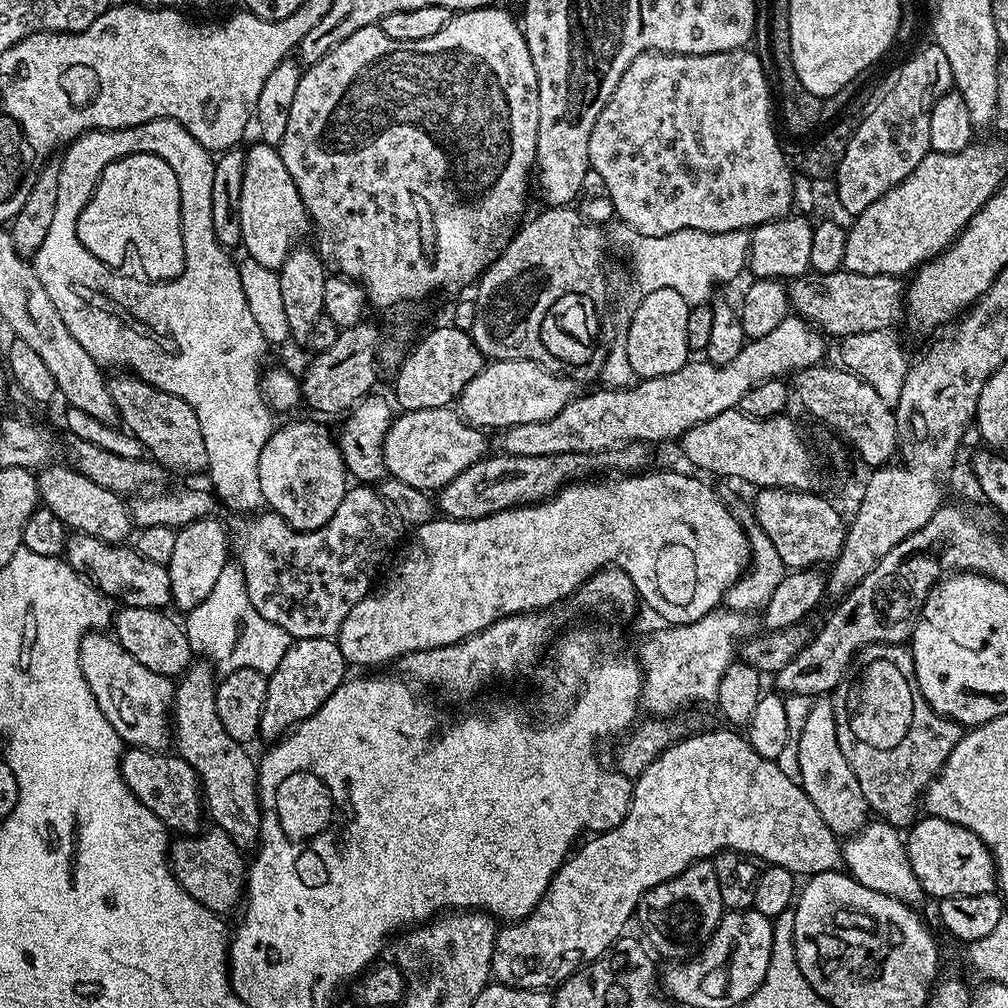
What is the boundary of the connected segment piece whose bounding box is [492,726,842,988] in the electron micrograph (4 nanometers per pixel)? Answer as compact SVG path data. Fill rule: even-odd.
M731 727L716 728L713 732L700 732L697 736L688 736L685 740L677 739L666 749L658 758L654 758L654 762L650 762L650 766L646 766L646 770L642 770L642 774L635 777L632 786L632 801L628 807L626 818L622 818L622 822L618 826L614 826L609 832L602 832L593 835L591 838L585 839L580 849L577 847L575 851L569 855L562 867L554 874L554 878L550 882L550 886L546 890L546 894L538 902L538 906L526 918L515 922L508 922L497 931L496 938L502 938L502 942L496 942L498 952L492 955L492 976L494 978L504 978L504 984L512 988L512 966L514 966L514 956L522 956L522 952L516 948L516 940L522 938L518 934L522 932L530 932L530 930L552 930L552 974L562 977L564 980L568 976L573 976L579 968L594 962L598 957L604 955L613 944L621 939L620 935L624 932L624 927L636 915L636 907L640 905L641 898L649 892L654 886L658 886L662 882L666 882L670 878L674 878L678 874L682 874L682 870L691 868L693 864L699 864L701 860L707 860L716 855L718 852L731 850L734 852L745 852L747 856L756 857L757 861L763 862L765 865L777 864L786 870L790 870L793 874L799 874L804 878L816 876L819 872L835 872L842 860L842 844L841 841L832 833L830 826L826 826L826 822L822 822L822 814L818 814L818 810L814 810L814 802L810 802L810 798L799 783L790 778L786 778L786 774L782 774L782 770L776 765L775 760L764 760L762 754L758 754L752 749L752 743L743 735L740 736L739 731L733 730Z

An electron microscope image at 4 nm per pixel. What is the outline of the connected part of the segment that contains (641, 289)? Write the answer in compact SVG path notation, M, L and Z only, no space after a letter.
M617 223L616 229L610 232L610 240L618 247L624 248L628 255L628 264L632 267L632 288L637 297L650 294L654 290L678 290L682 298L686 298L688 305L707 304L712 300L712 291L716 283L724 284L732 280L741 271L745 271L748 263L748 247L752 241L751 235L745 230L733 232L703 232L702 230L678 230L674 234L665 236L643 236L635 232L629 224Z

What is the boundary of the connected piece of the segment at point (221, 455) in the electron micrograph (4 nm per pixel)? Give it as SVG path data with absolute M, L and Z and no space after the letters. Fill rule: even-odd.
M151 120L145 124L130 126L129 128L102 128L98 132L83 132L77 140L73 140L71 144L63 149L63 155L64 160L61 159L59 161L58 206L54 209L54 222L50 225L50 234L46 234L42 246L37 250L34 257L34 267L38 278L42 282L42 286L46 286L46 290L50 294L54 306L58 306L58 314L62 314L62 322L66 322L66 327L70 329L70 334L74 334L74 338L78 338L79 344L86 350L86 354L90 354L90 358L94 358L96 364L108 370L111 370L111 368L127 370L131 375L136 376L139 380L144 380L150 386L154 386L158 390L166 390L166 394L174 394L186 401L194 410L194 414L198 414L198 423L202 428L202 437L205 438L206 454L209 455L208 462L210 473L212 472L213 484L211 487L218 493L219 503L221 500L230 511L240 512L236 514L252 514L257 510L263 509L265 502L264 495L262 494L262 482L258 482L258 458L262 458L262 446L266 446L266 442L272 437L274 431L274 423L272 424L274 413L264 400L264 390L262 387L262 369L265 367L264 351L269 351L270 345L264 339L262 329L258 327L258 322L254 322L254 314L250 310L250 305L246 303L246 293L242 291L242 278L240 277L237 261L235 259L232 261L228 257L231 256L229 249L223 248L214 234L211 192L214 187L214 166L216 165L216 161L213 153L206 151L178 121ZM139 152L154 154L158 158L165 160L170 166L170 170L174 170L174 178L178 178L180 223L184 225L184 229L182 230L182 238L184 239L184 269L180 276L175 276L172 280L149 282L143 278L127 275L123 271L107 268L101 260L94 258L94 254L90 254L90 250L86 250L86 246L82 246L82 242L78 238L78 218L82 214L84 207L90 202L90 198L94 194L94 190L98 186L98 182L102 178L106 166L110 166L112 160L121 160L124 156L138 154Z

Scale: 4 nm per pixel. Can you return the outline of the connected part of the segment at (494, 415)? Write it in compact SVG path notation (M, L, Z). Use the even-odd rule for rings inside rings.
M493 360L462 390L458 397L460 417L481 430L503 430L522 422L542 422L554 418L562 406L577 395L577 385L567 375L557 374L533 360Z

